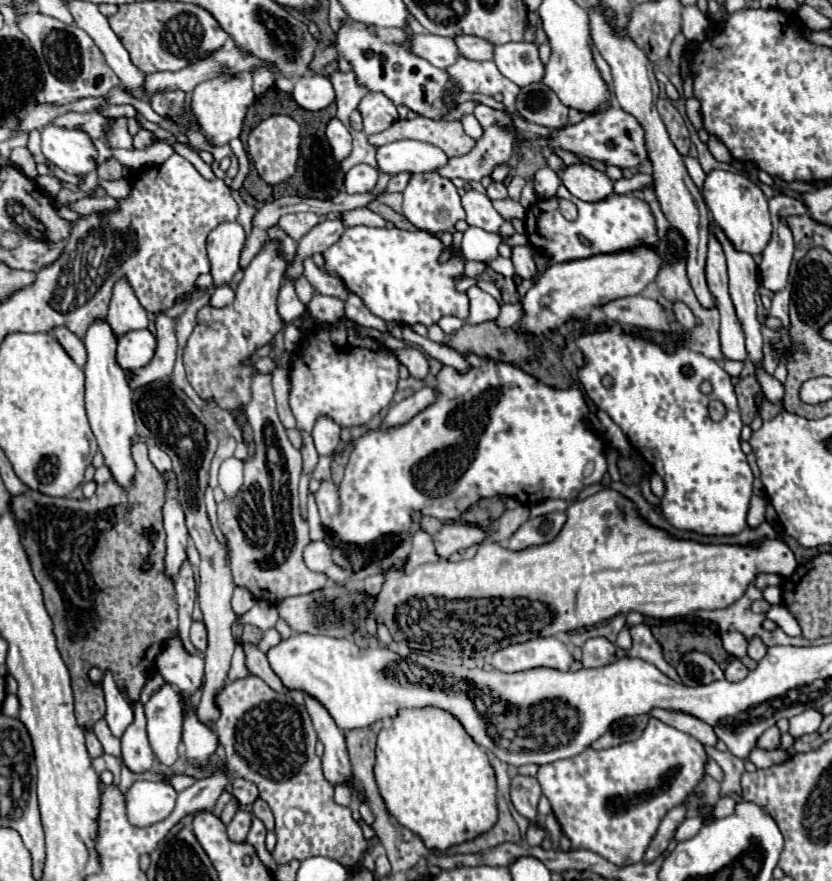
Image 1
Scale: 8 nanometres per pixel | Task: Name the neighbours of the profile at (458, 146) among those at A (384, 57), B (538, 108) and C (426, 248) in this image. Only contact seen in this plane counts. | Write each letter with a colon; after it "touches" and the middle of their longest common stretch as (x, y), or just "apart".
A: touches (430, 118)
B: apart
C: apart

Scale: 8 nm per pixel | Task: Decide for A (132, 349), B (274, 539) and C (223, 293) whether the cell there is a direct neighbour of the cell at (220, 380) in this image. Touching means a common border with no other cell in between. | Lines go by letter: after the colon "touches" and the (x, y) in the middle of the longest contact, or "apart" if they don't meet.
A: apart
B: touches (249, 389)
C: touches (227, 304)

